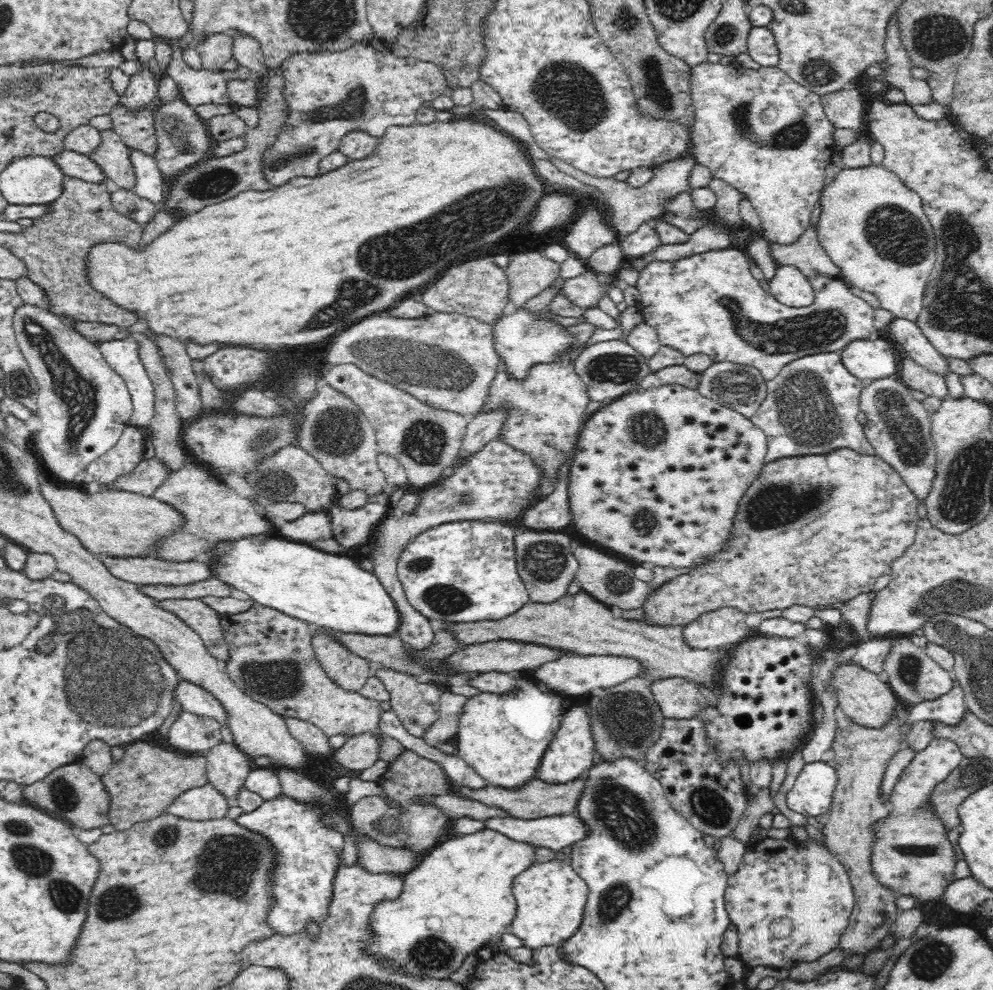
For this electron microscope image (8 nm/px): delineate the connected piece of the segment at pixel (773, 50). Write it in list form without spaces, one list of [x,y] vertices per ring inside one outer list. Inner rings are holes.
[[[753,26],[747,38],[747,53],[762,67],[776,67],[778,47],[769,27]]]

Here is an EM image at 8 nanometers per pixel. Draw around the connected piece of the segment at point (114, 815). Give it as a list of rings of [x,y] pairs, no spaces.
[[[145,741],[128,744],[121,759],[113,762],[112,768],[101,776],[111,801],[109,824],[115,831],[123,832],[134,824],[160,816],[180,794],[209,782],[206,765],[204,754],[168,751]]]

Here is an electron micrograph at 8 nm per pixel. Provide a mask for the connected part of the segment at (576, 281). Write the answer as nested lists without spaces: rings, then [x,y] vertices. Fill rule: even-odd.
[[[587,270],[580,276],[566,279],[558,294],[564,295],[572,305],[580,309],[597,307],[599,300],[607,295],[601,281],[623,287],[617,276],[600,276]]]

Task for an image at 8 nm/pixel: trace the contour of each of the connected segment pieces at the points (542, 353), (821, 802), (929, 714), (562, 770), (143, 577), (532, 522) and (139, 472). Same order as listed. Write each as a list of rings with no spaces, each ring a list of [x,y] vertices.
[[[522,308],[516,314],[504,316],[502,320],[498,319],[494,323],[496,353],[504,358],[508,371],[515,378],[524,378],[534,364],[556,361],[569,350],[571,345],[574,345],[575,340],[572,339],[572,335],[560,324],[551,324],[535,318],[538,316],[529,314]]]
[[[821,761],[806,764],[787,794],[787,806],[806,816],[816,817],[828,813],[832,809],[837,786],[837,770],[832,766]]]
[[[954,679],[954,686],[946,694],[938,696],[934,700],[926,700],[915,706],[912,705],[904,716],[908,724],[932,720],[944,724],[956,724],[962,720],[962,714],[966,708],[963,688]]]
[[[580,706],[569,707],[563,714],[560,728],[554,740],[548,744],[535,775],[541,782],[547,784],[566,784],[583,778],[594,765],[594,739],[590,728],[590,717]]]
[[[97,554],[96,557],[120,580],[137,585],[186,585],[212,577],[207,562],[202,559],[185,562],[166,562],[152,557],[114,557]]]
[[[568,463],[557,476],[554,492],[528,506],[522,515],[524,526],[536,531],[559,531],[572,524],[569,507]]]
[[[156,457],[144,459],[132,472],[118,476],[107,488],[152,497],[169,473]]]

